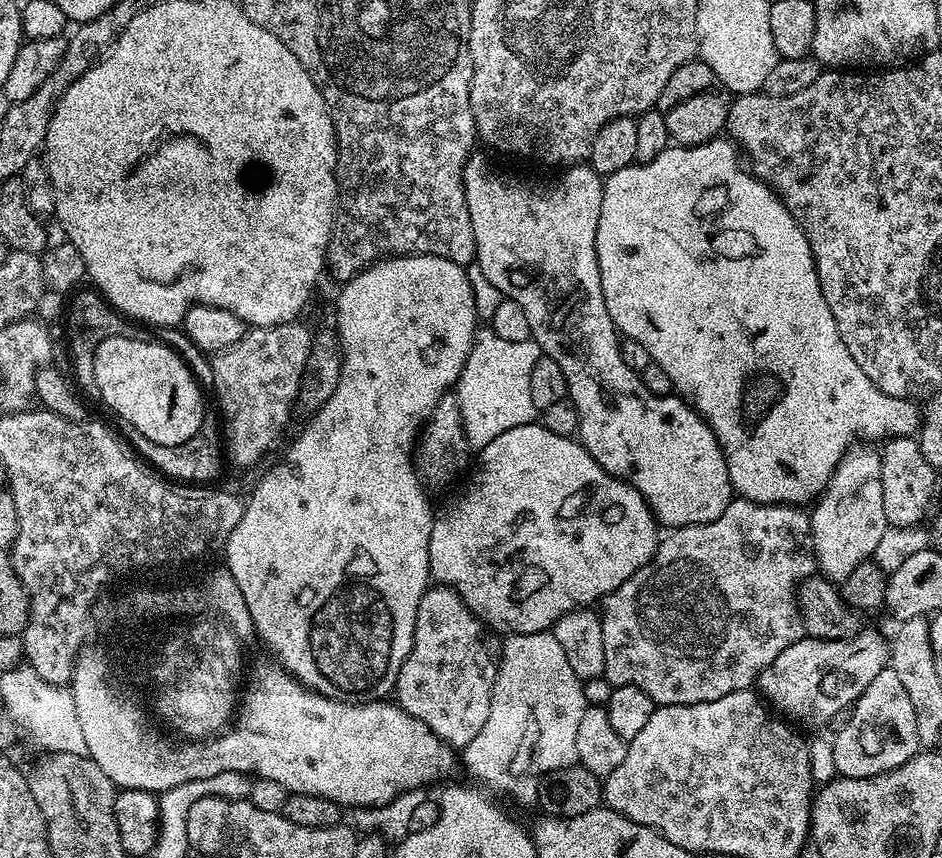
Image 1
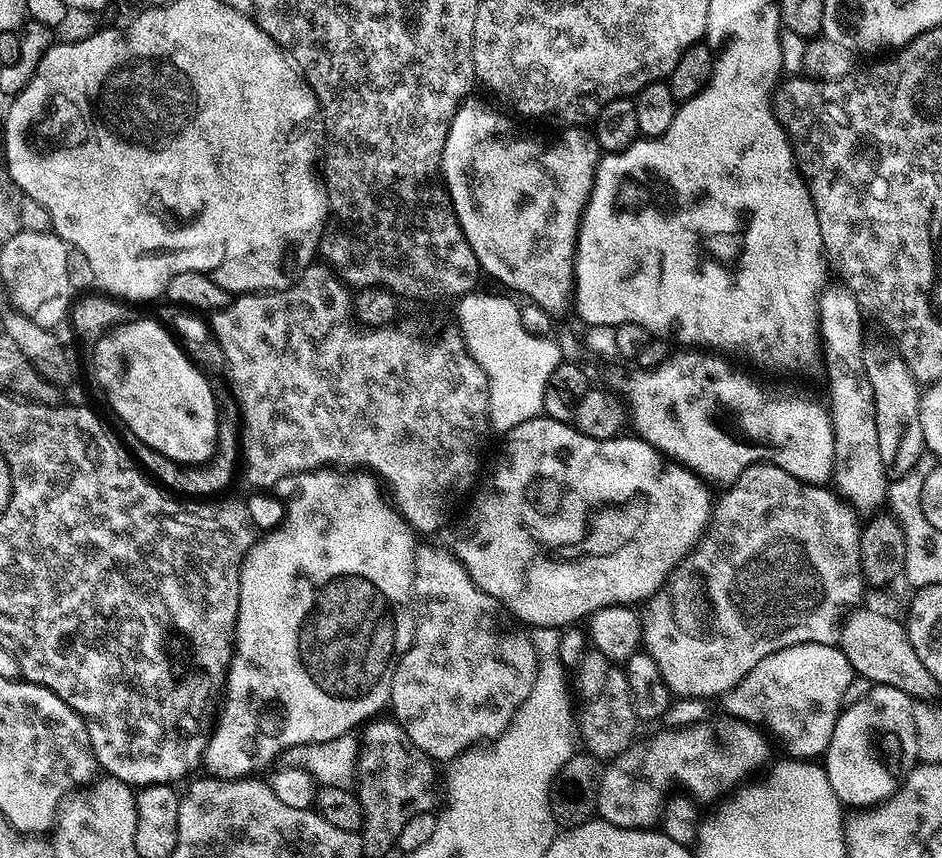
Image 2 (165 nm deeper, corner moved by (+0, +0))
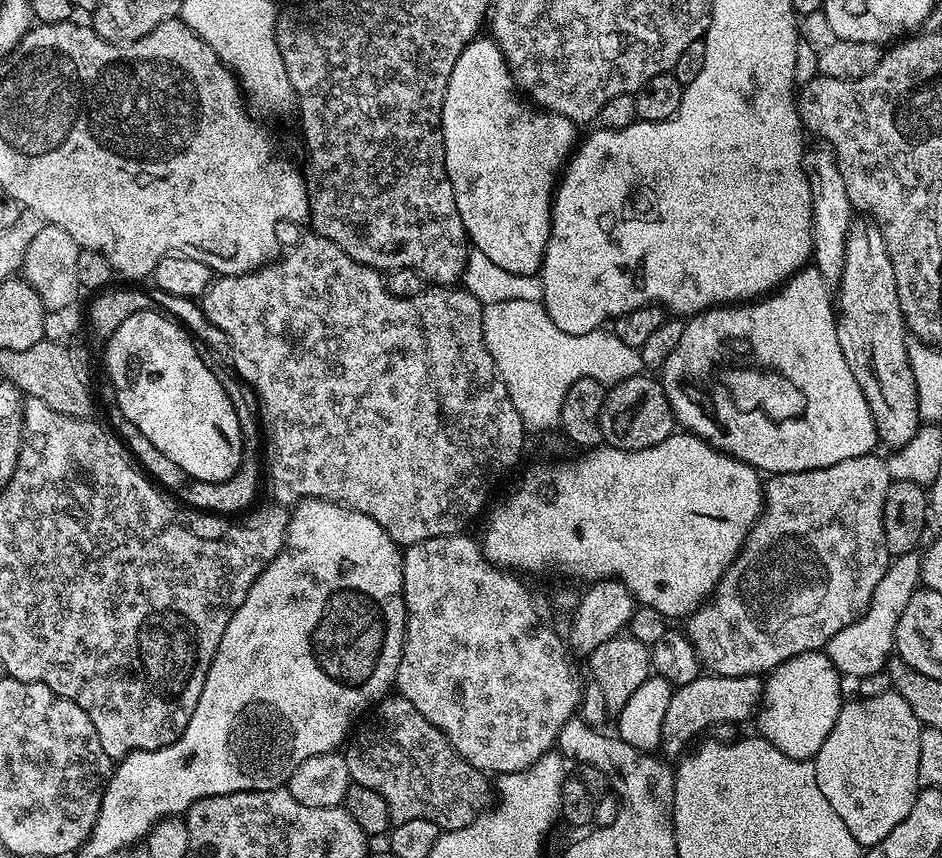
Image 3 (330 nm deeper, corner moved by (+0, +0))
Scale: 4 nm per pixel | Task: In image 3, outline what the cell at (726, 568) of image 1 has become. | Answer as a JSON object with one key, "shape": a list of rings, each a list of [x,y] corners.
{"shape":[[[876,454],[859,456],[858,458],[846,458],[834,466],[815,468],[805,472],[777,472],[767,477],[764,484],[764,508],[760,516],[754,522],[750,534],[744,539],[744,545],[740,553],[734,558],[734,562],[722,574],[716,591],[710,599],[701,604],[686,620],[686,631],[696,647],[696,653],[700,656],[701,665],[714,676],[760,676],[767,674],[782,662],[790,658],[800,656],[803,652],[814,652],[828,645],[840,630],[856,622],[867,607],[870,606],[870,598],[873,597],[874,588],[886,574],[890,563],[890,555],[886,544],[886,536],[883,530],[883,503],[886,501],[886,492],[890,483],[888,465],[883,459],[879,460]]]}

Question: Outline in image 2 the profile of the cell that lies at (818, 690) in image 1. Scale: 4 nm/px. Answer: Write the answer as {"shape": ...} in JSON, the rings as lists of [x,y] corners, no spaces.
{"shape":[[[799,644],[762,658],[762,662],[758,662],[758,666],[754,666],[754,670],[750,670],[750,674],[746,674],[742,682],[738,682],[738,686],[724,693],[722,703],[728,711],[725,713],[731,719],[757,725],[773,737],[776,735],[782,743],[788,744],[789,750],[792,751],[789,753],[793,757],[820,758],[828,751],[836,719],[842,711],[842,694],[846,691],[846,686],[850,686],[853,675],[846,654],[842,654],[836,644]]]}

